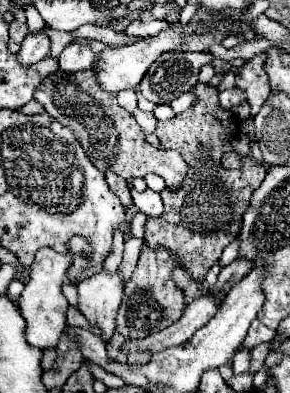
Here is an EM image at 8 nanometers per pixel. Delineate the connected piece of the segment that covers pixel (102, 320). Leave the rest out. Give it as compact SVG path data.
M94 274L78 284L78 310L86 316L90 326L100 328L102 338L110 340L114 334L114 320L124 296L120 274Z

